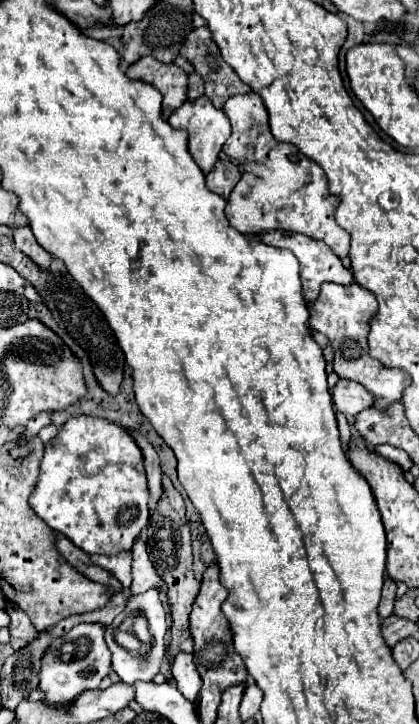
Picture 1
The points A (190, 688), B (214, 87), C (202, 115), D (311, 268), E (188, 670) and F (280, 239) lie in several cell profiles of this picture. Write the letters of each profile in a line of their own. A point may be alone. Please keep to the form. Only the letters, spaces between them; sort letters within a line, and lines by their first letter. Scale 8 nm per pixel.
A E
B
C
D F

